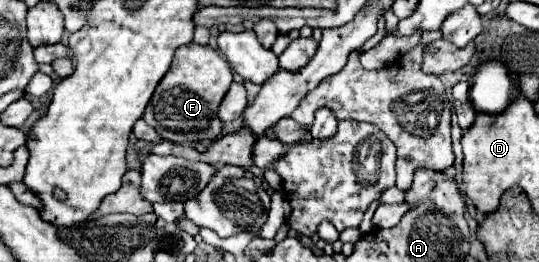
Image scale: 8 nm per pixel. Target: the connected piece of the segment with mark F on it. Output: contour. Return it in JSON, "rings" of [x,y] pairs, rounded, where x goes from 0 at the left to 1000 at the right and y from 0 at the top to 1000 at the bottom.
{"rings":[[[354,168],[332,183],[321,252],[295,313],[280,389],[269,412],[265,458],[299,511],[302,534],[325,550],[347,542],[395,542],[410,519],[410,458],[403,412],[432,313],[432,275],[417,221],[410,221],[391,176]]]}

